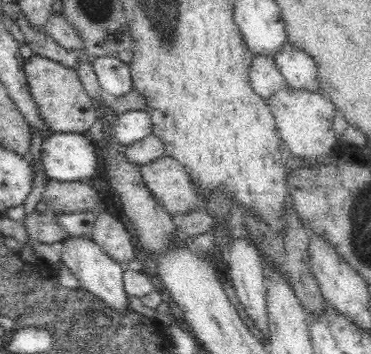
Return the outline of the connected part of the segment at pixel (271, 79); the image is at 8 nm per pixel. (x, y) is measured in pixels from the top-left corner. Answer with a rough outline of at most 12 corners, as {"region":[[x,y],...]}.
{"region":[[252,56],[252,89],[265,101],[286,87],[276,59]]}

